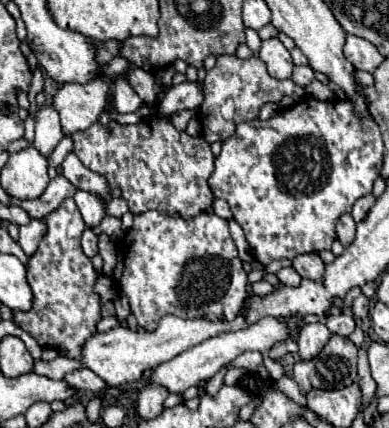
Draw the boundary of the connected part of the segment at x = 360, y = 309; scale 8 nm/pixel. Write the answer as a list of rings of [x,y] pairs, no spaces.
[[[360,294],[360,296],[354,300],[354,304],[352,304],[354,316],[356,316],[356,318],[366,318],[366,316],[368,316],[368,306],[370,306],[368,298],[366,298],[364,294]]]

